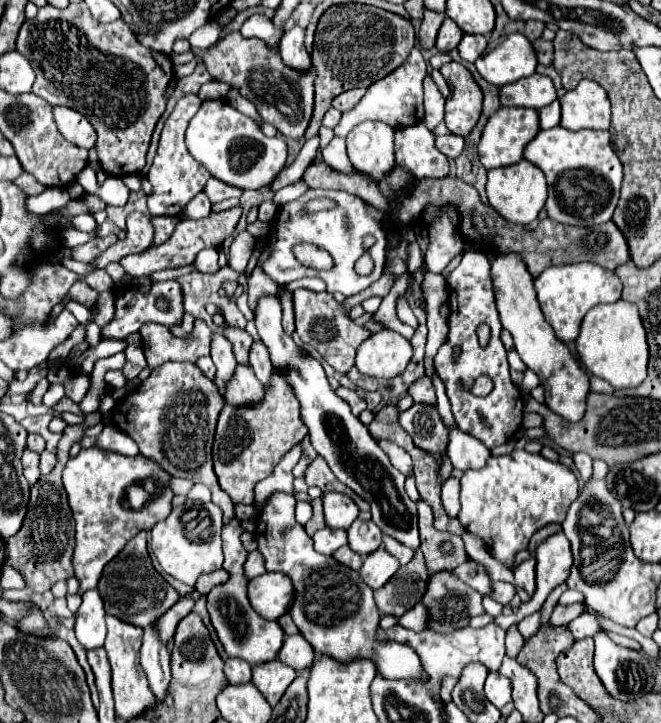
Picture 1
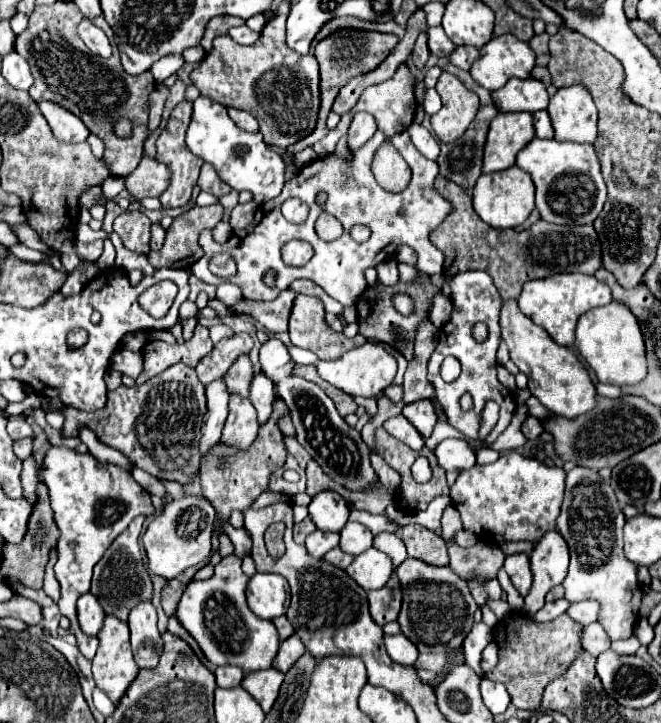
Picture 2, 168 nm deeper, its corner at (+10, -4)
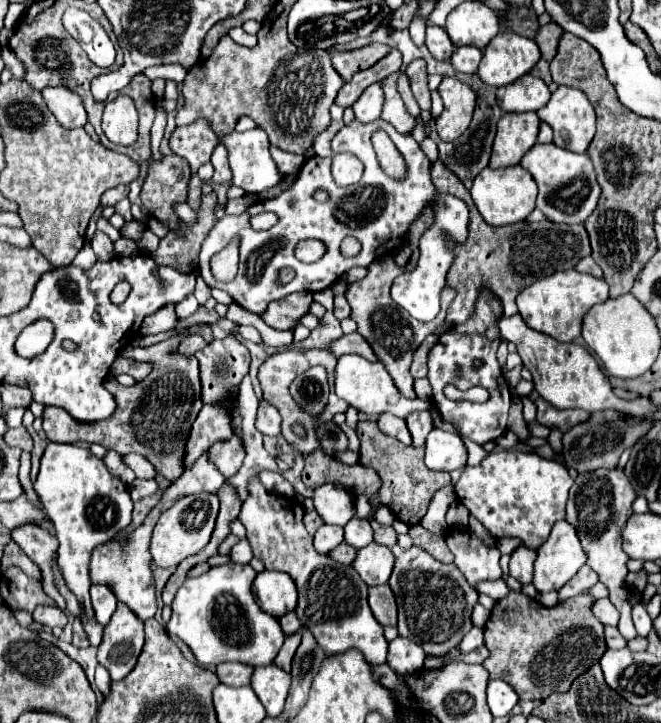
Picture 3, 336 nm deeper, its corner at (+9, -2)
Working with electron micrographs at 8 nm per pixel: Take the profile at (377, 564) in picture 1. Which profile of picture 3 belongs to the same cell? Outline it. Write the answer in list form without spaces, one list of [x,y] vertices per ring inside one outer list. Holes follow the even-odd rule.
[[[370,543],[358,551],[358,557],[354,559],[352,567],[358,571],[358,575],[368,587],[384,585],[390,579],[394,567],[394,555],[388,547]]]

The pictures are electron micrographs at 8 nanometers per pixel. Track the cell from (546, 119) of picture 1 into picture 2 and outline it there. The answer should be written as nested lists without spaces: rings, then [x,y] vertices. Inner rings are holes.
[[[547,111],[533,113],[533,123],[535,123],[535,131],[539,139],[553,139],[553,127],[551,127]]]

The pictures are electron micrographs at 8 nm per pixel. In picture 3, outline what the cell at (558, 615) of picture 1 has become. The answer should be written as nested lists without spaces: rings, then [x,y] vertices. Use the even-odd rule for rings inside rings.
[[[598,599],[596,603],[594,603],[594,607],[592,607],[592,611],[594,611],[594,617],[600,621],[600,623],[604,623],[604,625],[616,625],[618,623],[618,611],[616,611],[616,607],[610,603],[610,599]]]

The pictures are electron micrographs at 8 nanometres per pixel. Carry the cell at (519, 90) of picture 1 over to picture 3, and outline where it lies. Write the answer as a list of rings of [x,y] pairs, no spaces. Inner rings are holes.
[[[530,73],[498,89],[498,103],[506,113],[538,111],[548,103],[548,99],[550,99],[548,85],[542,79],[532,77]]]

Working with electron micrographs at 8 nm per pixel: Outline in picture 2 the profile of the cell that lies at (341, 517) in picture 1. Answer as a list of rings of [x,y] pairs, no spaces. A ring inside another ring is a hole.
[[[321,491],[309,503],[309,517],[321,531],[341,531],[349,519],[349,505],[339,493]]]

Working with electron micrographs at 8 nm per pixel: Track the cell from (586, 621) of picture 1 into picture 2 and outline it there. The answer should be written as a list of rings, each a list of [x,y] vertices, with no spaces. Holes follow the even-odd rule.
[[[593,623],[593,625],[585,627],[585,631],[581,635],[581,645],[587,653],[597,657],[599,653],[603,653],[611,647],[611,639],[607,639],[607,633],[599,623]]]

